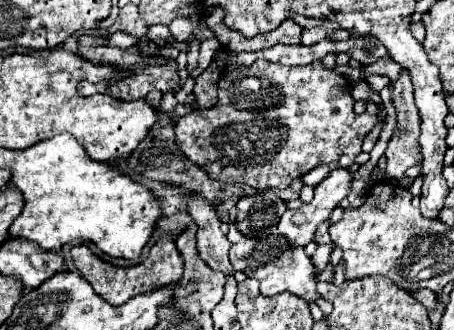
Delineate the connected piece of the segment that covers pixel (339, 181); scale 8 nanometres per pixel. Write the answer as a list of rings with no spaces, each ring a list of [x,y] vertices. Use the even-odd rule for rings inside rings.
[[[334,169],[314,187],[314,199],[298,209],[288,209],[280,223],[278,233],[288,239],[290,247],[306,247],[314,239],[314,231],[330,211],[350,193],[354,173],[348,169]]]

